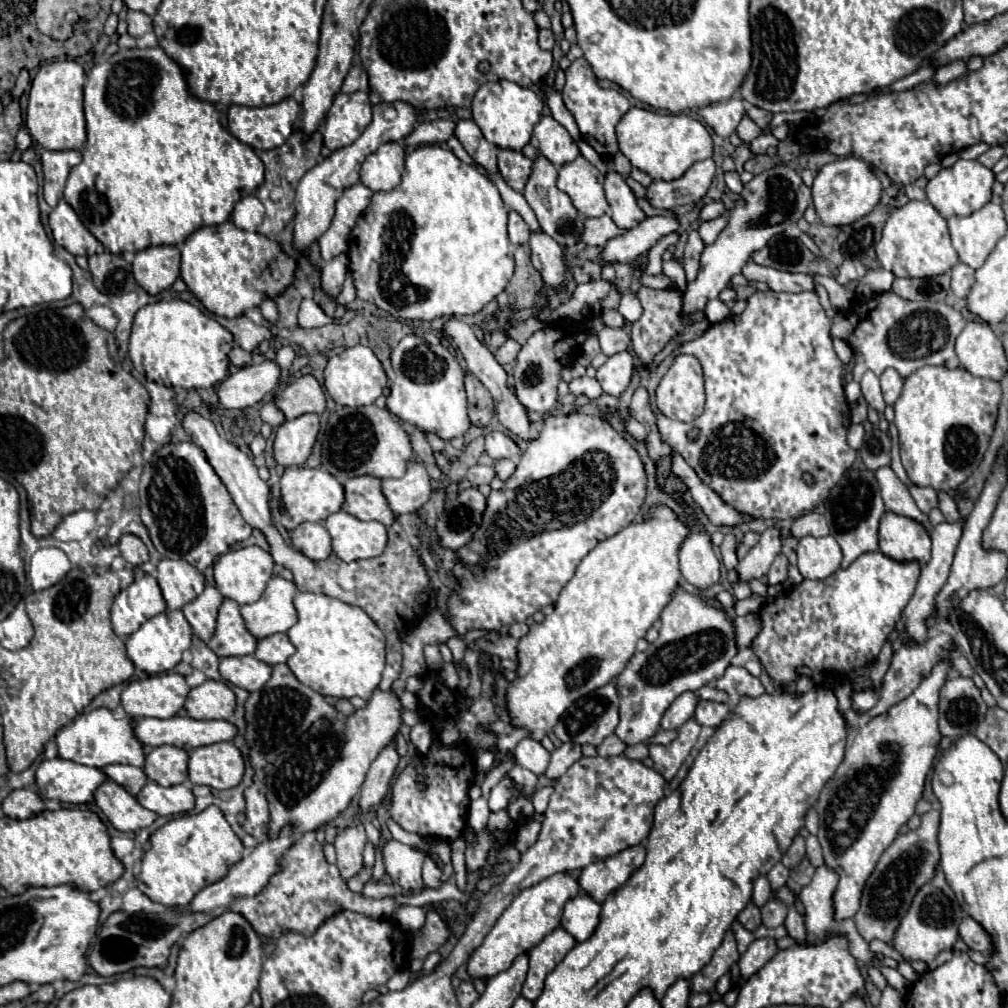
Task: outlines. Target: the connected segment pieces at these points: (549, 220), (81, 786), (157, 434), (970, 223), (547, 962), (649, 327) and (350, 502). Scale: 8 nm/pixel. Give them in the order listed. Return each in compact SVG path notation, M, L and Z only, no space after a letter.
M540 155L534 161L532 175L530 175L530 179L526 183L526 189L524 189L524 197L526 197L528 205L534 209L536 217L538 217L538 223L540 223L540 229L544 233L548 233L560 247L566 249L566 247L576 245L582 239L582 233L584 233L584 217L572 205L570 197L556 187L556 177L558 177L558 169L546 157Z
M46 759L36 771L36 789L44 801L92 803L96 787L106 781L100 769L66 759Z
M150 415L146 417L146 433L158 441L158 443L164 443L168 439L168 435L172 433L174 429L174 421L168 419L168 417L156 417L156 415Z
M990 201L968 217L950 217L948 231L960 261L978 269L1006 233L1004 211Z
M562 927L554 929L540 945L536 945L530 953L530 969L522 987L522 997L536 1001L544 989L546 975L564 959L564 955L576 945L576 939L564 931Z
M640 287L638 291L638 299L644 307L642 317L632 325L632 349L636 351L636 355L642 359L642 363L650 363L652 355L656 355L674 335L682 333L684 327L688 323L694 321L702 321L704 313L696 313L692 317L680 317L680 309L682 309L682 293L678 289L664 289L664 291L656 291L650 287Z
M370 475L354 477L344 483L342 509L360 521L380 521L386 527L390 527L396 519L386 503L386 497L380 491L380 479L374 479Z

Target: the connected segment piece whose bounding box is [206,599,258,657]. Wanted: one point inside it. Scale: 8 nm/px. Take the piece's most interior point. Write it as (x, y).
(231, 637)

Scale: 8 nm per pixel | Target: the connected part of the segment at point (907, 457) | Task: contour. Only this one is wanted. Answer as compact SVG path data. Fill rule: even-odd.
M920 367L910 377L904 379L902 393L898 401L894 403L896 419L894 425L900 433L900 457L902 465L912 479L914 485L920 487L934 487L936 491L954 491L958 485L962 485L968 475L974 473L978 463L984 457L984 451L988 447L990 435L994 431L998 403L1000 403L1000 383L990 379L980 379L968 373L962 367L948 369L948 367Z

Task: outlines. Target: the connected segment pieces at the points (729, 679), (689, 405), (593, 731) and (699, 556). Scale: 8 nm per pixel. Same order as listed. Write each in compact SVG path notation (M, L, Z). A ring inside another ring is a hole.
M730 665L726 669L726 673L718 679L716 687L726 691L726 693L738 693L740 697L742 695L758 697L758 695L764 693L764 687L762 687L758 677L750 675L744 667L734 667L734 665Z
M678 355L656 391L658 409L678 421L694 421L702 415L706 393L700 363L692 355Z
M608 683L584 697L580 697L578 701L574 701L566 713L560 717L558 725L554 727L554 733L560 741L576 741L580 745L590 743L590 745L600 745L604 737L612 735L616 725L618 725L618 707L620 707L620 697L618 697L618 689L616 683Z
M692 525L690 537L682 543L680 571L682 577L698 589L708 589L720 579L720 561L702 525Z

